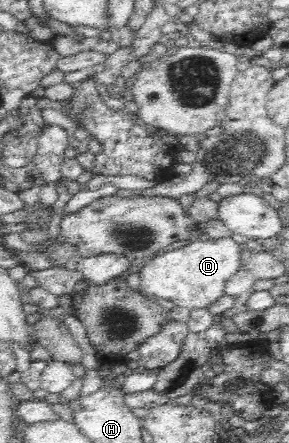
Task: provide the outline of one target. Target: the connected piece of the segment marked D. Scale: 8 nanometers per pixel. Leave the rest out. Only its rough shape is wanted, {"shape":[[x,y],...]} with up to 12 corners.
{"shape":[[199,240],[154,256],[138,290],[207,309],[243,268],[245,246]]}

